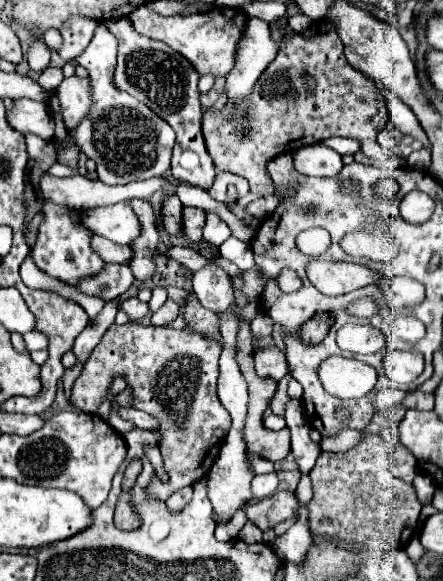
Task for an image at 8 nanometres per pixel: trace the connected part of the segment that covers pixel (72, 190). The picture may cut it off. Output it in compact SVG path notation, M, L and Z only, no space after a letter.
M48 173L42 175L40 179L40 193L44 195L46 201L52 201L52 203L58 203L58 205L68 205L72 209L92 209L92 207L100 207L100 205L114 205L114 203L120 203L120 201L128 201L132 197L140 197L140 199L146 199L150 197L152 193L160 191L160 189L166 189L170 183L174 181L168 181L164 177L152 177L152 179L144 179L144 181L136 181L136 183L128 183L128 185L122 185L122 187L108 187L104 185L102 181L90 181L86 177L82 177L80 173L72 175L72 177L52 177Z

